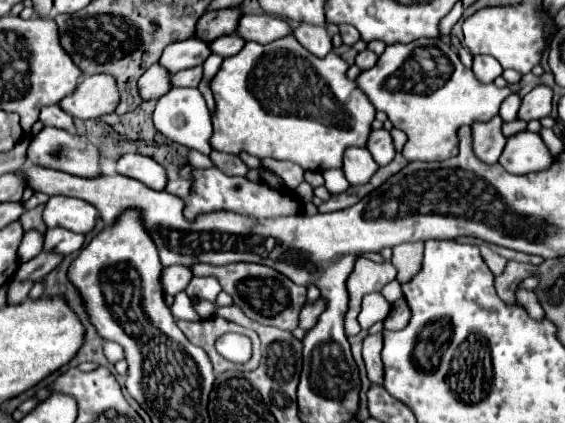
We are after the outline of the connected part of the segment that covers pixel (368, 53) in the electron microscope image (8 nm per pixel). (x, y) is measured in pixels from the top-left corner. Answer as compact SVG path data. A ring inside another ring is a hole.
M362 50L358 56L356 56L356 66L360 66L362 70L368 70L368 68L372 68L374 64L378 62L378 56L372 52L372 50Z

